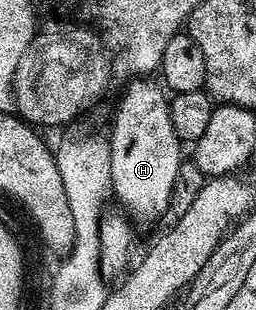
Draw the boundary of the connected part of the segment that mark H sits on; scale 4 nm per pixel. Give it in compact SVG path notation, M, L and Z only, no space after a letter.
M136 77L129 83L132 84L125 89L124 96L116 107L116 116L112 119L112 131L110 130L108 140L110 177L112 178L111 194L125 207L123 210L129 216L145 215L148 219L156 219L159 215L169 214L170 189L174 189L174 176L178 173L178 165L182 162L182 154L180 155L182 144L174 133L174 125L170 125L169 96L165 88L152 77Z

